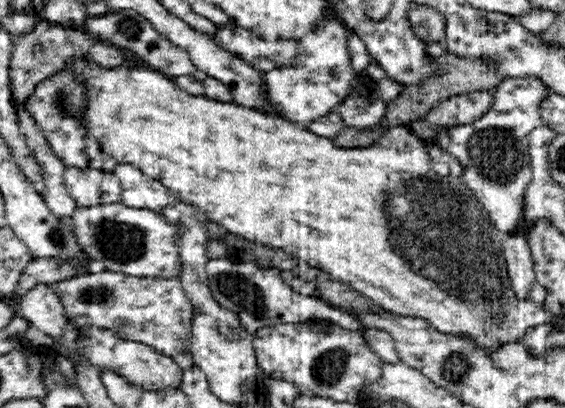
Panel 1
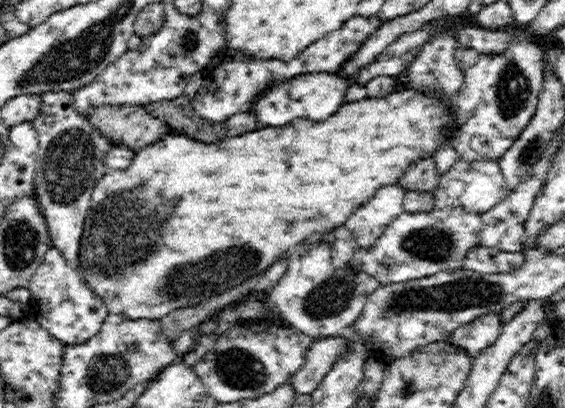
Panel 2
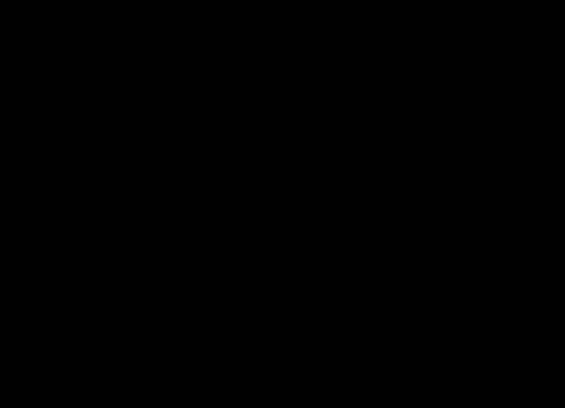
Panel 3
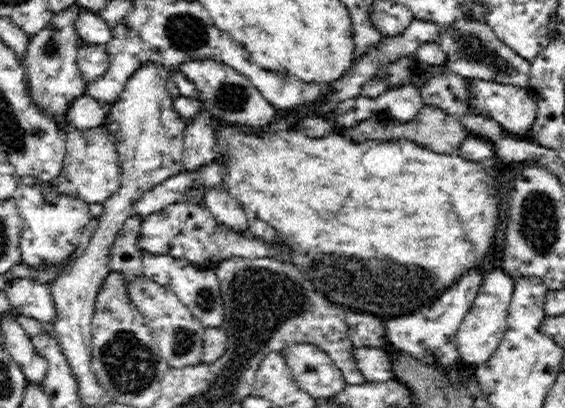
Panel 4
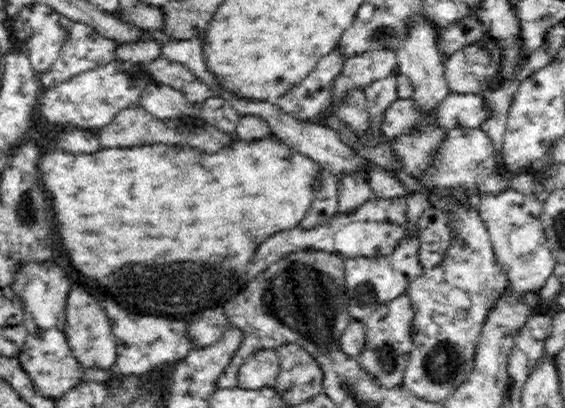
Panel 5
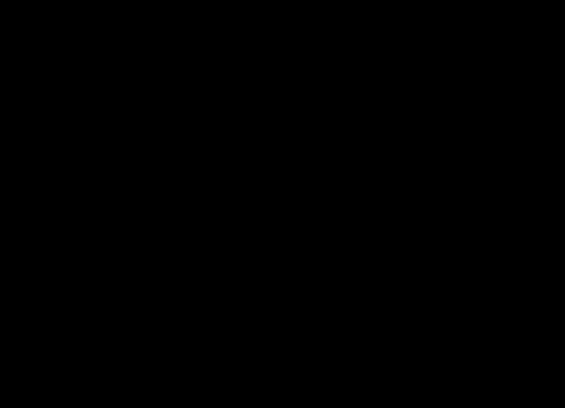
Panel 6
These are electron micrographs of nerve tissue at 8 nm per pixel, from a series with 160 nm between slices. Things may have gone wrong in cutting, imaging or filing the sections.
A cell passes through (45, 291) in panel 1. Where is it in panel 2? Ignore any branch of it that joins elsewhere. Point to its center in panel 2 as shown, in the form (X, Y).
(485, 370)

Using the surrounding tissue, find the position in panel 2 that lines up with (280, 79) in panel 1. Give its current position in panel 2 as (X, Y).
(284, 79)

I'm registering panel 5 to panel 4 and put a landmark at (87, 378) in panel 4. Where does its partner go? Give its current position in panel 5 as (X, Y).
(477, 378)

